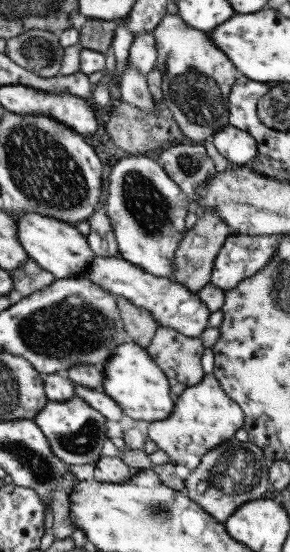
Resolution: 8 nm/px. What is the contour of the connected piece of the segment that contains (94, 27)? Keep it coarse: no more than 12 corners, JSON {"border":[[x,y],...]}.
{"border":[[86,19],[78,47],[106,53],[116,21]]}

